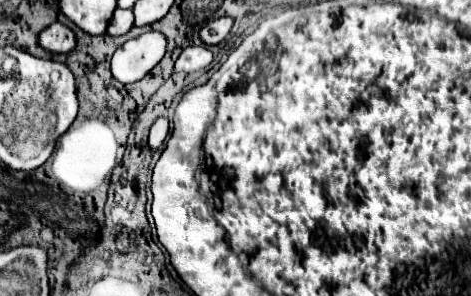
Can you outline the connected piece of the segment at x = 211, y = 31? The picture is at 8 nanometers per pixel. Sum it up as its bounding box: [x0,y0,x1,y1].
[199,17,233,45]

